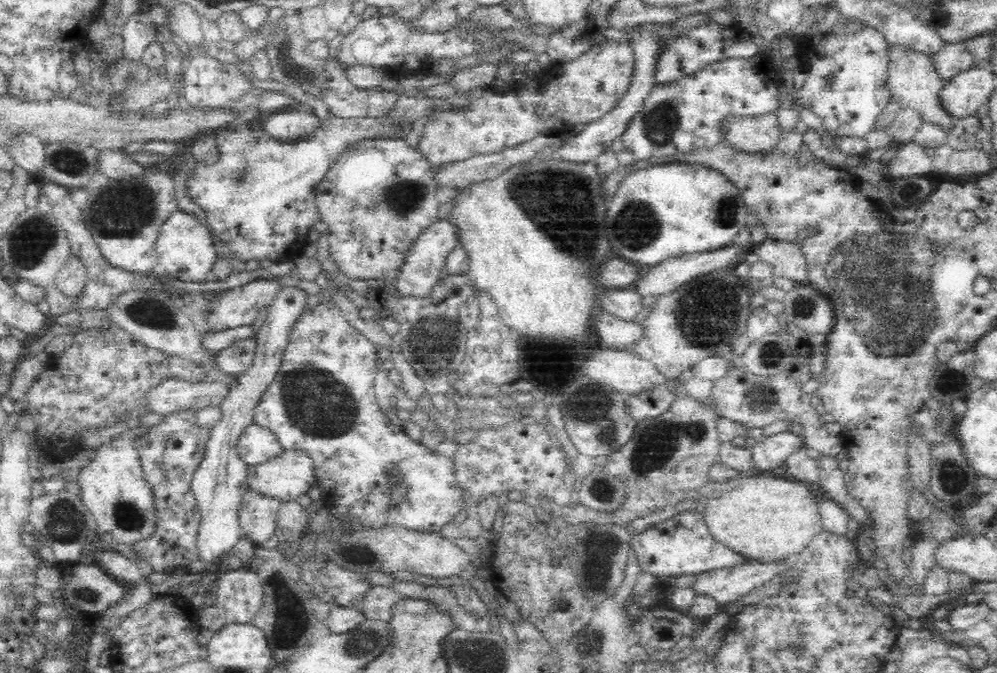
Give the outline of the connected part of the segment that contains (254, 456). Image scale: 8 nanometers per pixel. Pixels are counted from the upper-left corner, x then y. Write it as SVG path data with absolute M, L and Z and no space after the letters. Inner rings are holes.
M255 423L246 428L238 442L240 456L249 467L268 462L285 450L272 431Z

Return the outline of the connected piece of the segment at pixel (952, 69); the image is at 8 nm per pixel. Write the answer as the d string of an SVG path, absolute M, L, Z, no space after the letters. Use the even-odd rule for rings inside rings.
M940 40L940 46L931 53L938 74L950 78L954 74L977 65L975 55L966 41Z

